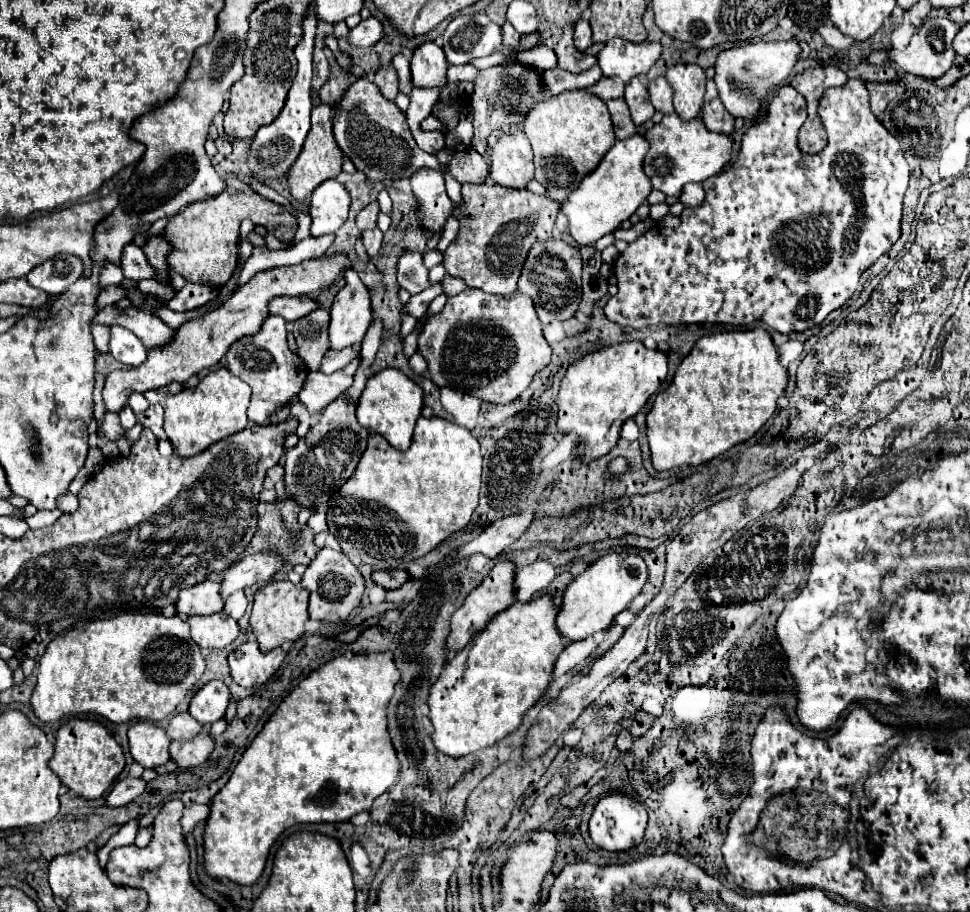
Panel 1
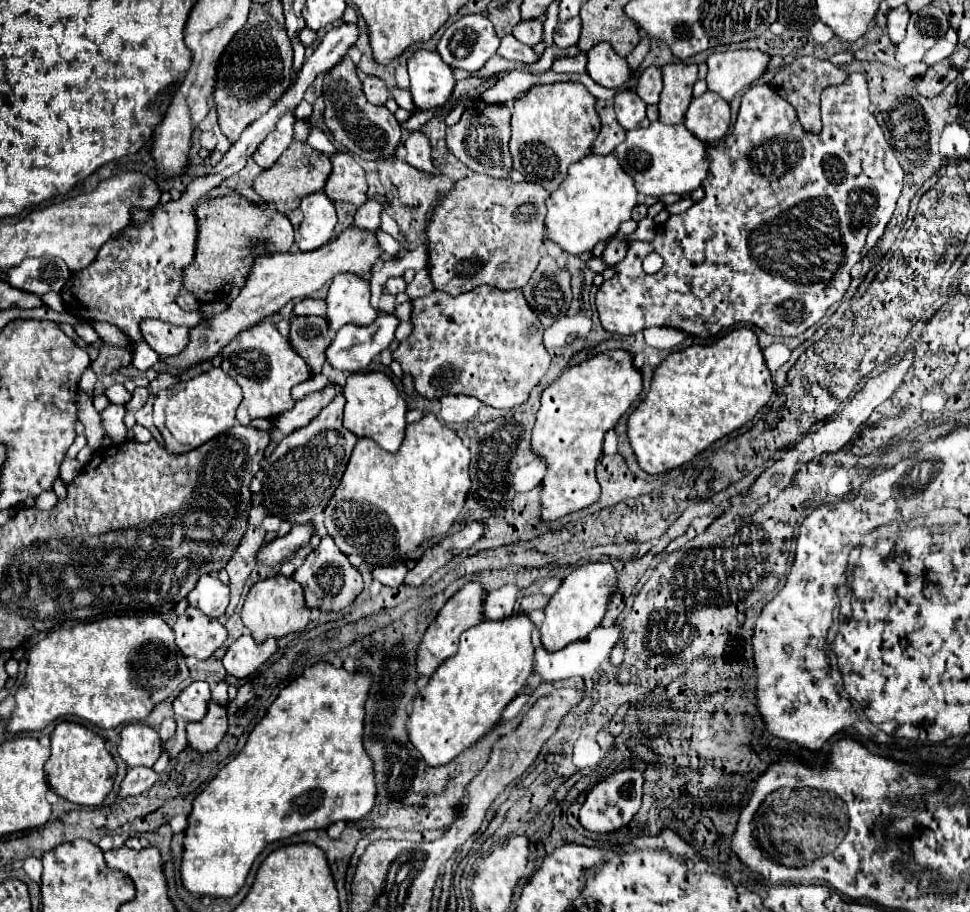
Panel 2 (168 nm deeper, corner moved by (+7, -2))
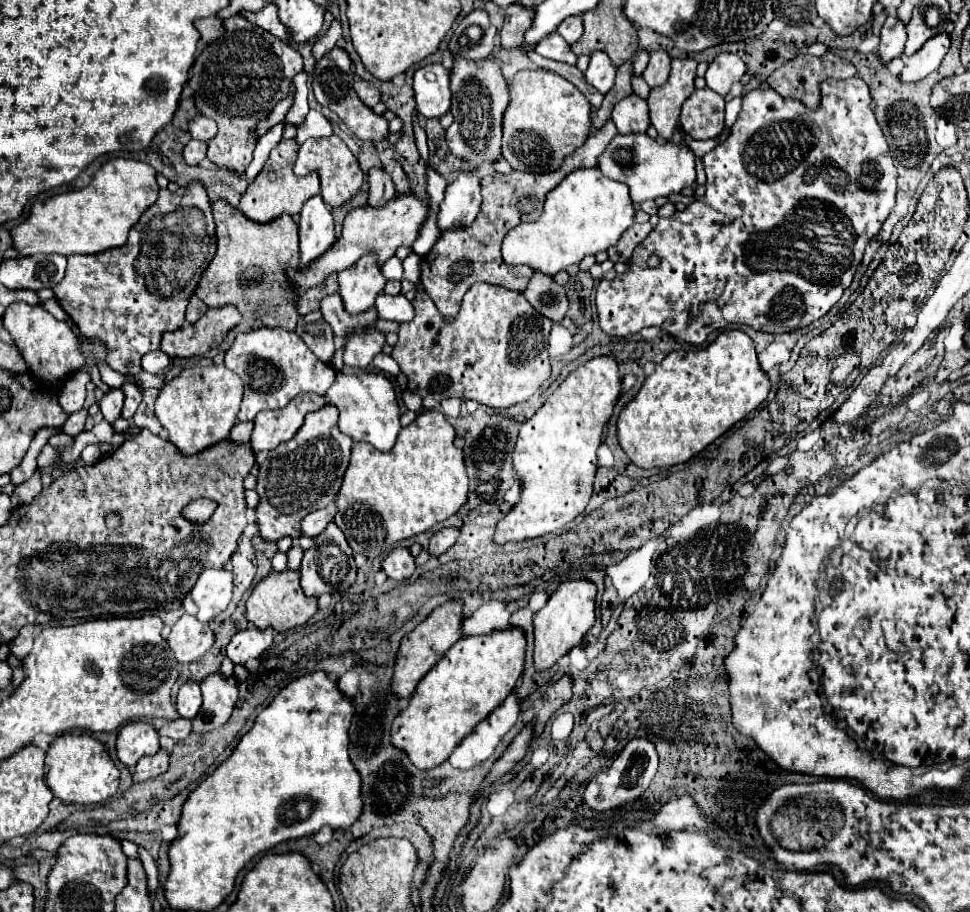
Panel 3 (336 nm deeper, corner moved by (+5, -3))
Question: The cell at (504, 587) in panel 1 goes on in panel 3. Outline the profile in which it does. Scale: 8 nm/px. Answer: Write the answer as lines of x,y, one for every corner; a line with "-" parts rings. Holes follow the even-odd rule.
447,601
441,607
433,609
429,617
419,623
411,633
407,633
401,639
397,657
395,657
395,667
393,667
393,679
391,679
391,693
397,695
399,699
411,697
417,683
423,679
423,675
441,659
443,653
451,649
455,641
461,639
461,601

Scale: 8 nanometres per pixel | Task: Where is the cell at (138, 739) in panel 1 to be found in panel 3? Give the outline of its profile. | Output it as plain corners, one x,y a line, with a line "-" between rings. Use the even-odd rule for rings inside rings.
131,721
121,727
117,735
117,759
133,769
135,763
145,755
159,751
159,735
153,725
143,721

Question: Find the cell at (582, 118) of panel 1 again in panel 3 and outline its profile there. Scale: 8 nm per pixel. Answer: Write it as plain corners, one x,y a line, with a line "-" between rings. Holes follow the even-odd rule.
533,69
533,71
519,71
511,85
509,85
509,105
503,113
503,143
501,153
509,161
509,165
517,171
527,173
547,173
561,167
563,159
571,155
577,147
585,143
591,133
591,103
587,97
565,77
547,71
547,69

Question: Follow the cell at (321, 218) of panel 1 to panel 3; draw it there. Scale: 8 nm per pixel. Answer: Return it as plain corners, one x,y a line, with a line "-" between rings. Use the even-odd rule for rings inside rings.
321,195
311,197
299,215
299,239
301,239
301,265
311,265
335,243
333,215
323,203

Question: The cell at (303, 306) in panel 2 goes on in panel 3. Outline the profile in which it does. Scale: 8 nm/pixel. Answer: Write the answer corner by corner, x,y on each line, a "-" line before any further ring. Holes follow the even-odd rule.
333,293
333,295
329,295
329,297
325,297
321,301
321,313
323,313
325,321
333,327
333,333
337,337
347,337
353,331
357,331
359,327
361,329
369,327
369,325
373,325
379,319
375,307
371,307
371,309
359,313
359,315
347,313
347,309
345,309
339,293

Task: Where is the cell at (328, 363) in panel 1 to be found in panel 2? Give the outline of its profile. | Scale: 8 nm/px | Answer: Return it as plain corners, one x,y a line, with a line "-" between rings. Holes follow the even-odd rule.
381,312
369,326
343,326
327,348
327,362
341,372
363,372
369,362
395,340
399,318

